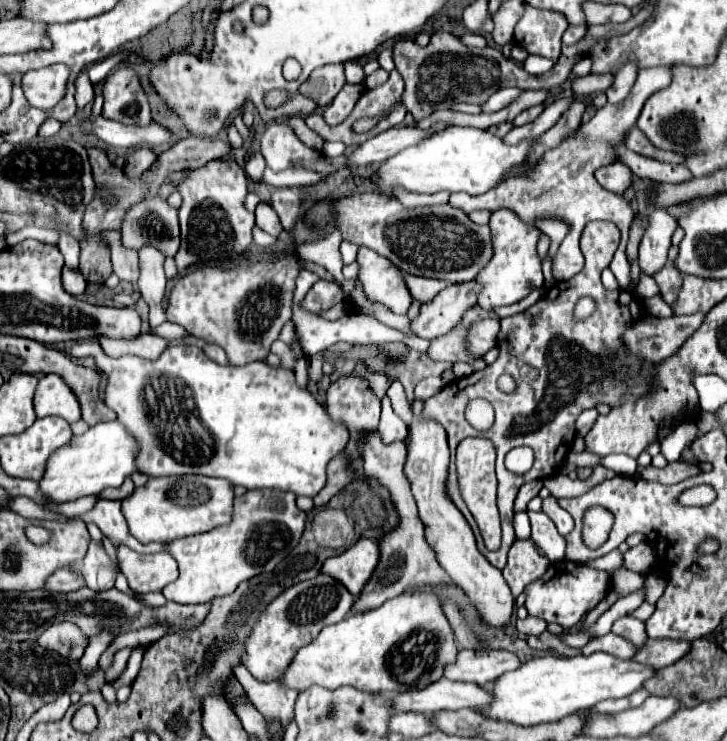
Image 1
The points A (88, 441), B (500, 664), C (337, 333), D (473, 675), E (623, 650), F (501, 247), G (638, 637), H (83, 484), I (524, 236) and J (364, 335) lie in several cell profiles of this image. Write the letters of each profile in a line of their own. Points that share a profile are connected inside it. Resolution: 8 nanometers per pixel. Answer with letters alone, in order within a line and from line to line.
A H
B D
C J
E
F I
G

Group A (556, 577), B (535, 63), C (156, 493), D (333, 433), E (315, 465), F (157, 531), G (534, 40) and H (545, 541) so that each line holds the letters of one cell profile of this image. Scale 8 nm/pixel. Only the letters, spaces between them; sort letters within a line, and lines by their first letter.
A
B
C F
D E
G
H

